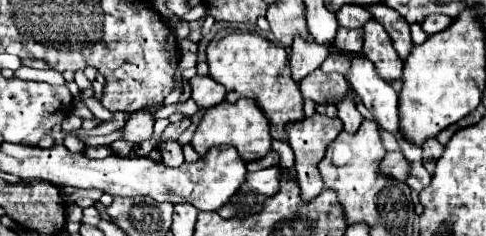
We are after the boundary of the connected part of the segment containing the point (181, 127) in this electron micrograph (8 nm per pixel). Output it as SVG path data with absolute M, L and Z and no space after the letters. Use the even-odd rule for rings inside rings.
M185 118L185 120L177 122L177 124L169 124L169 126L165 128L165 132L163 132L161 140L169 140L169 138L179 138L179 134L183 134L183 132L185 132L185 128L187 128L189 124L191 124L191 122L189 122L189 118Z

